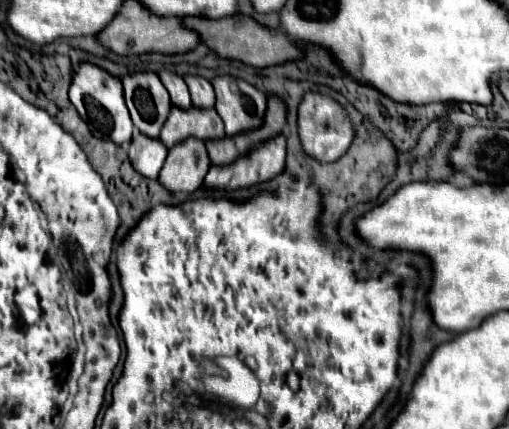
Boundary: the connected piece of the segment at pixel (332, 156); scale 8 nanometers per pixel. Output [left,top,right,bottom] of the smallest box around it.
[298,93,354,163]

